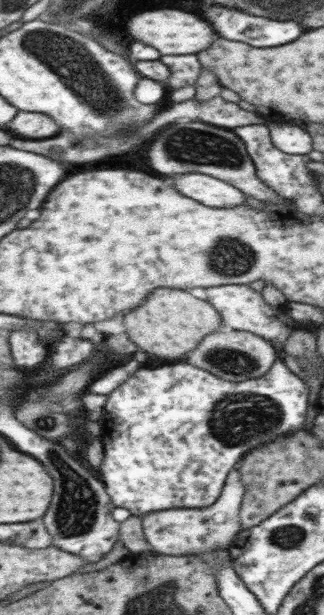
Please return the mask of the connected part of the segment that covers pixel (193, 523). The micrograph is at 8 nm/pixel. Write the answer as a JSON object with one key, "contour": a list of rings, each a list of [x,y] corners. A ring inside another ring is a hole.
{"contour":[[[232,470],[231,474],[227,475],[222,496],[215,505],[208,506],[207,509],[176,508],[144,513],[141,516],[144,540],[150,544],[154,552],[168,556],[215,553],[221,548],[228,550],[242,531],[239,513],[246,492],[247,486],[243,482],[243,476],[238,470]]]}

